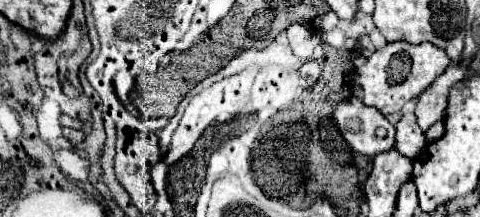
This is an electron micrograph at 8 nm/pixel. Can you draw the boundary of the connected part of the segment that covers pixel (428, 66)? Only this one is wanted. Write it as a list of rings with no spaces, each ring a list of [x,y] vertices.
[[[392,42],[384,48],[376,50],[364,66],[356,70],[356,82],[362,86],[362,102],[366,106],[378,108],[384,116],[400,112],[402,106],[410,100],[420,96],[450,64],[450,58],[430,42],[422,44],[408,44],[408,42]]]

